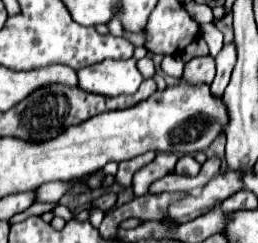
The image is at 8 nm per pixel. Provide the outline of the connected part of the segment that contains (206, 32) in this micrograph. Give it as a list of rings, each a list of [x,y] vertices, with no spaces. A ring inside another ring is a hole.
[[[205,24],[205,26],[201,26],[201,38],[207,42],[207,46],[211,50],[211,56],[217,56],[224,44],[221,31],[215,28],[213,24]]]

